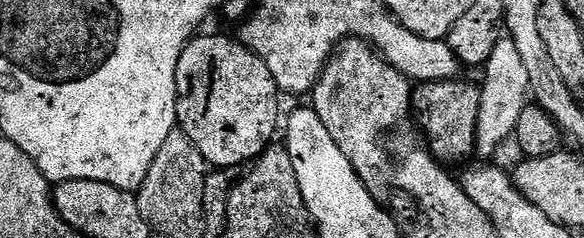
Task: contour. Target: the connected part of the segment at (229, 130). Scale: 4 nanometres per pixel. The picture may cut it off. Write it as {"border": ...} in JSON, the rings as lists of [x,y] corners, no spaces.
{"border":[[[198,34],[183,50],[177,67],[177,123],[180,131],[203,154],[206,165],[217,170],[233,170],[236,164],[248,165],[270,147],[273,135],[278,135],[277,99],[279,93],[267,62],[246,48],[240,39],[229,36]]]}

